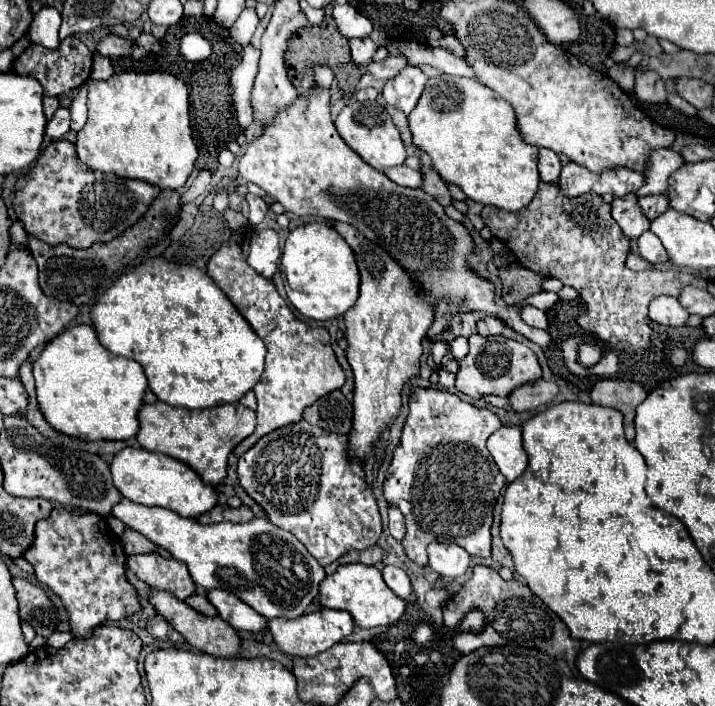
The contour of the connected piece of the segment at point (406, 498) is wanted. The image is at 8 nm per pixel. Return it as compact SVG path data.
M412 388L412 394L408 398L408 416L404 420L404 430L402 430L402 438L400 438L400 444L398 448L394 448L394 456L392 456L392 462L390 462L390 468L388 468L388 474L386 474L386 480L384 480L384 496L388 498L388 502L396 504L404 518L406 518L406 536L402 540L402 546L408 554L408 558L420 566L426 566L428 564L428 558L426 558L426 546L428 542L452 542L456 540L456 544L464 546L468 550L468 554L472 556L480 556L480 558L488 558L490 556L490 526L492 526L492 510L494 510L494 504L496 504L496 498L500 494L500 490L504 488L506 480L502 478L498 466L494 464L488 448L486 448L486 440L488 436L492 436L498 428L502 426L500 418L490 412L490 410L484 410L484 408L476 408L474 404L468 404L464 400L460 400L458 396L446 392L446 390L434 390L434 388Z

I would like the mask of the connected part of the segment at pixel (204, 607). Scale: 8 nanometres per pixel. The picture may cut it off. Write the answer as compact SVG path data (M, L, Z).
M198 592L198 594L192 594L190 598L186 598L186 604L192 606L194 610L198 610L200 614L206 614L206 616L216 616L216 608L210 604L210 600L206 598L204 592Z

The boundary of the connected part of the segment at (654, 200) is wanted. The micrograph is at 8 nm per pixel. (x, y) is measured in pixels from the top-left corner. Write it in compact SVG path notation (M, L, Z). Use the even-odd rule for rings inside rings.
M654 194L654 196L644 196L640 198L640 208L644 210L648 220L654 220L656 216L660 216L662 212L666 212L670 208L668 204L668 196L666 194Z

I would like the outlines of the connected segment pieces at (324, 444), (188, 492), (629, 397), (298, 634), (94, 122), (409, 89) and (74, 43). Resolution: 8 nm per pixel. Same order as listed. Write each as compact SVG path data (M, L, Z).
M300 420L266 434L238 460L238 476L244 492L262 506L274 526L292 532L320 566L332 564L350 550L366 550L374 546L382 534L376 498L372 488L366 484L360 460L348 458L348 442L346 434L332 434L330 430Z
M124 448L114 456L110 470L114 486L124 498L132 502L144 506L162 506L178 512L184 518L196 518L216 506L214 486L204 484L202 478L190 466L172 456L148 452L144 448Z
M600 380L594 384L590 398L592 404L600 406L610 406L622 412L624 416L624 430L626 430L626 440L634 442L634 414L636 406L644 402L646 390L636 384L636 382L626 382L626 380Z
M320 608L316 612L310 614L302 614L296 620L284 620L284 618L276 618L268 622L268 628L274 636L274 642L288 654L294 656L314 656L318 652L328 650L330 646L342 642L348 634L352 634L354 630L354 620L348 612L340 612L340 610L330 610L330 608Z
M120 72L108 80L88 82L88 122L78 132L76 152L78 160L92 170L114 172L124 178L144 180L160 188L182 188L198 158L198 148L190 126L189 92L182 80L168 72L136 74Z
M406 66L396 78L386 82L382 96L384 96L386 104L402 110L404 114L410 114L410 110L416 106L422 90L424 90L426 80L428 80L428 76L420 68Z
M68 36L62 40L58 50L48 50L38 44L30 44L12 64L12 70L22 76L32 76L36 78L48 96L60 96L68 90L80 88L90 80L92 72L92 52L86 48L84 42L80 42L76 36Z

